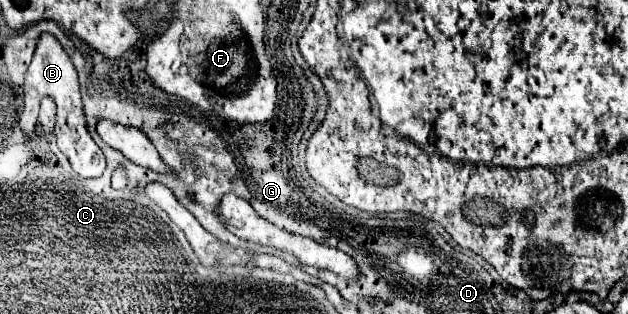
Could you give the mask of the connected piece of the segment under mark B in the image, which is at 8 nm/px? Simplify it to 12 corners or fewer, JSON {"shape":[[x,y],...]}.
{"shape":[[41,34],[25,88],[57,104],[57,146],[83,178],[105,156],[87,130],[77,72]]}

